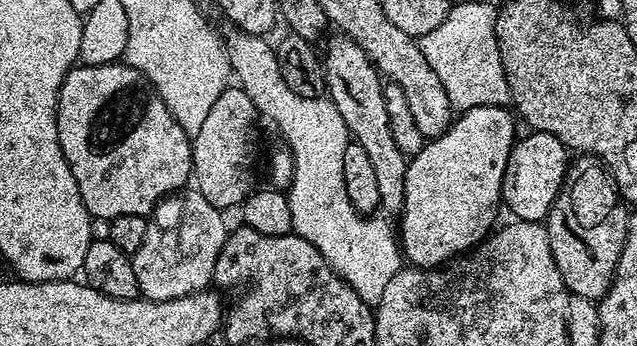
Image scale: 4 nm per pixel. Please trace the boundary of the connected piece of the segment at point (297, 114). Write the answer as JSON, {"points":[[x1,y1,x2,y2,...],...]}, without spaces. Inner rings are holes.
{"points":[[234,27,222,30,221,36,225,42,231,72,237,78,237,85,252,99,257,113,276,121,280,131,287,136,285,143,295,160,295,174,287,193,289,211,293,211,293,232,299,237,309,239,309,243,313,243,313,247,317,247,317,251,325,255,329,267,333,267,333,271,337,271,337,275,345,279,345,283,349,283,349,287,353,287,357,295,361,295,364,303,372,307,378,306,381,295,385,295,389,279,393,279,393,275,397,275,401,267,401,246,393,232,392,222,390,225,386,216,358,213,345,191,343,160,345,147,349,143,345,119,341,119,337,107,326,96,302,97,287,86,277,63,276,46,270,45,266,36,245,33]]}

